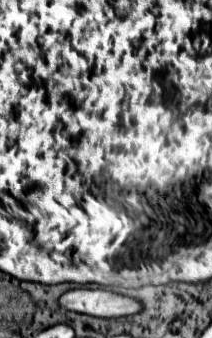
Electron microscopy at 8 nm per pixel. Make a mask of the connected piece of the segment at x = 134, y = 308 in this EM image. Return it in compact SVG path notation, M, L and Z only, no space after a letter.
M73 289L59 299L59 305L91 317L129 317L143 311L139 301L107 289Z

